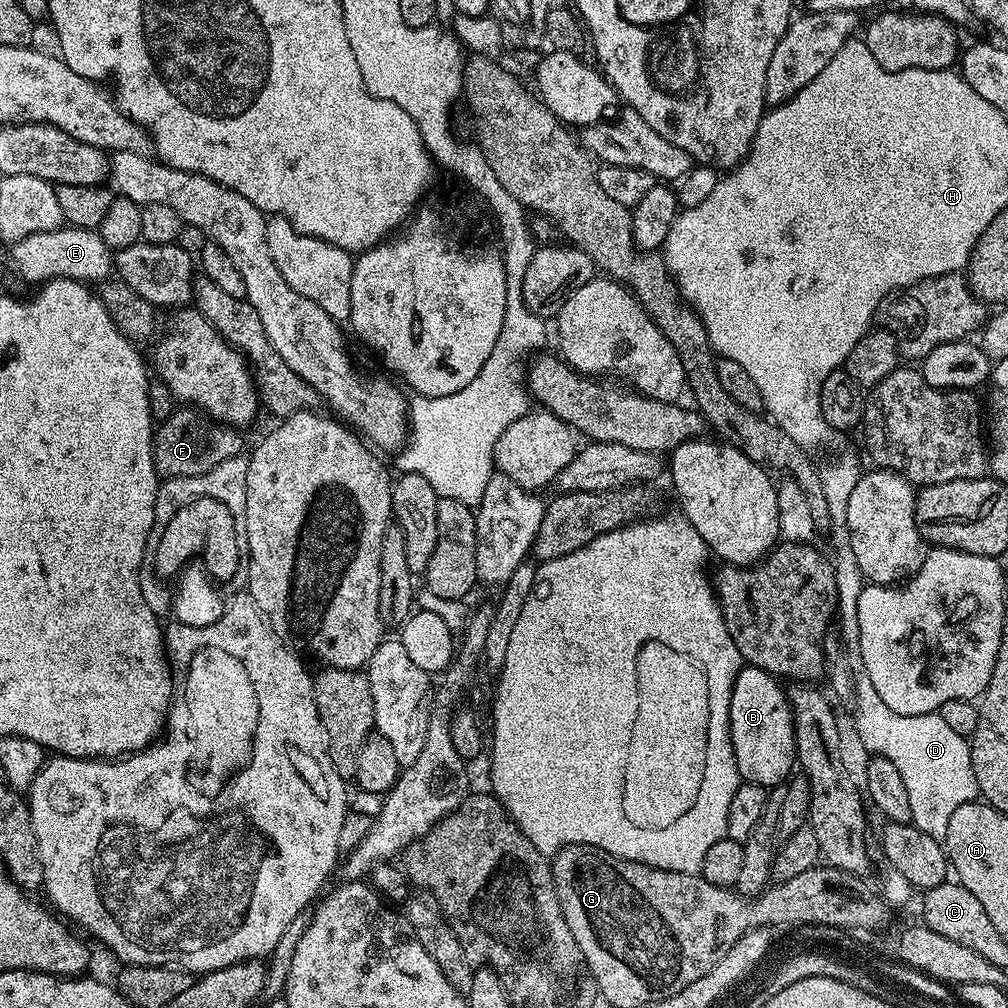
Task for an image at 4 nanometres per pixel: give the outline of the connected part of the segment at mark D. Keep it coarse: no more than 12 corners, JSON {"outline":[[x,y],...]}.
{"outline":[[855,677],[856,732],[898,766],[912,823],[944,842],[975,801],[971,743],[938,714],[894,714]]}

